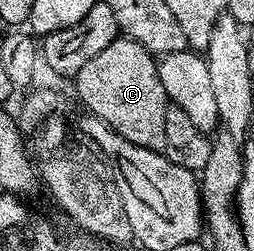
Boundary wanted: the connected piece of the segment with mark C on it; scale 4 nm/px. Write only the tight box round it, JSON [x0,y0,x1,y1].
[78,38,166,152]

